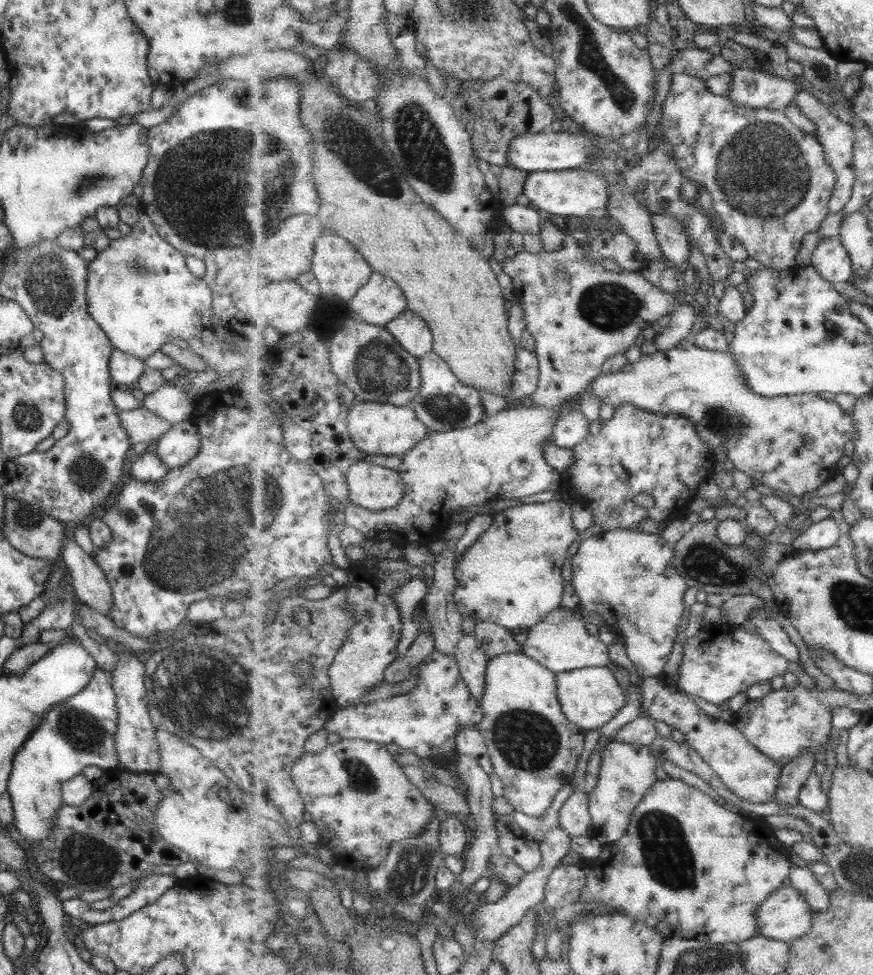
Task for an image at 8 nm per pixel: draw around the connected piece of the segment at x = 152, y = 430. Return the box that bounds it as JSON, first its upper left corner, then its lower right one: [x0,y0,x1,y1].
[117,406,171,444]

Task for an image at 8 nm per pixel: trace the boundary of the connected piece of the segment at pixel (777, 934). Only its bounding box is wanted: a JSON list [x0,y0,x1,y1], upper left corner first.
[758,888,814,943]

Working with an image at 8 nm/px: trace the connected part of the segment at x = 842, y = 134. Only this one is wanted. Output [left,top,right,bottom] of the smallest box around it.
[792,89,857,214]

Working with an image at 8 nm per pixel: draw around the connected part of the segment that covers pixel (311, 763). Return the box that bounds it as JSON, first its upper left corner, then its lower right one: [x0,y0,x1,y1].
[292,738,436,874]

